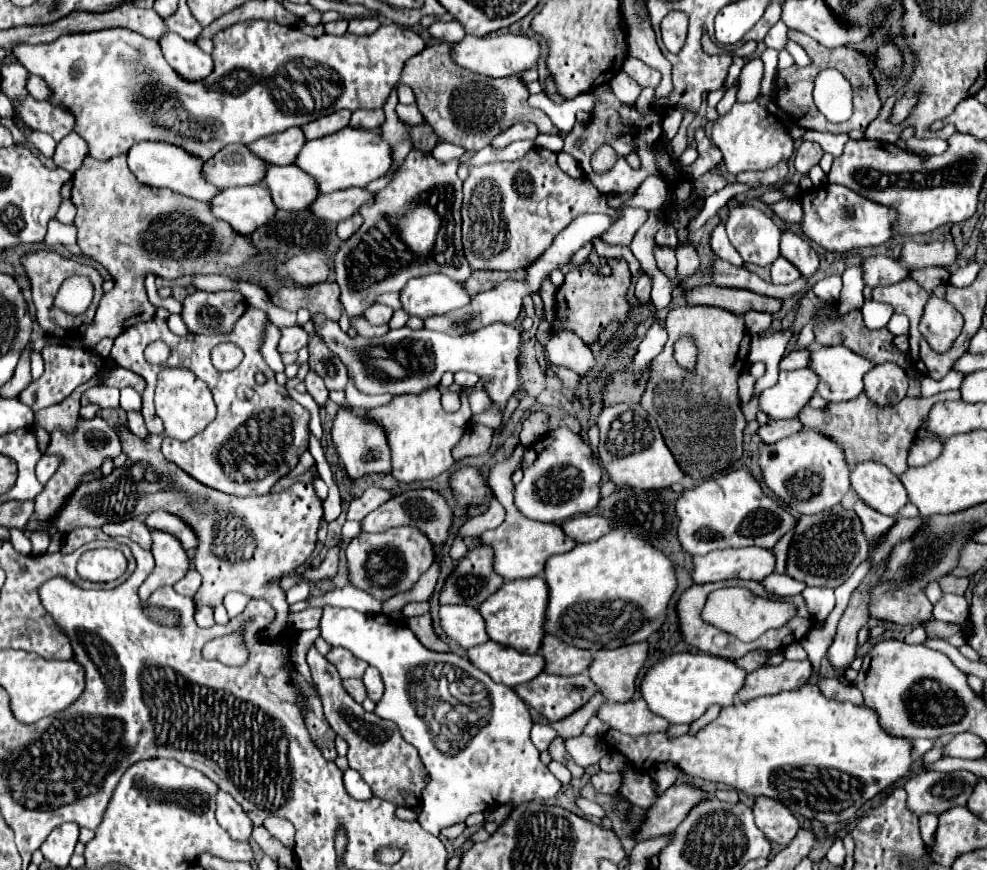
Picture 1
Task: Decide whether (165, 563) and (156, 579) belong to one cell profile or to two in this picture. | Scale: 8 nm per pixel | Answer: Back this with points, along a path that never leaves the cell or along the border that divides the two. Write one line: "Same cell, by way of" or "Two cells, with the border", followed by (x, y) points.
Same cell, by way of (164, 571)

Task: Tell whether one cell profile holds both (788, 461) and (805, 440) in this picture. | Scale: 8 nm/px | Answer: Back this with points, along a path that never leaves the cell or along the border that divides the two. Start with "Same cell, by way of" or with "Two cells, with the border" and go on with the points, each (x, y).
Same cell, by way of (800, 453)

